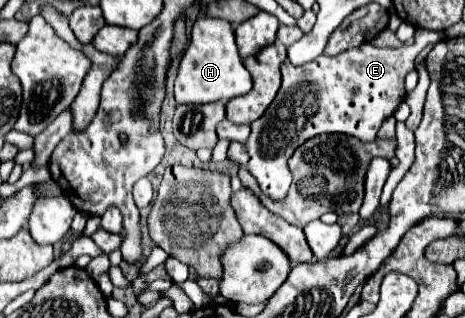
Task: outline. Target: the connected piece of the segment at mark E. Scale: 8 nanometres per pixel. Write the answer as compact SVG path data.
M362 43L336 57L320 55L318 59L292 65L284 61L282 87L266 113L252 123L248 141L230 145L230 159L244 165L260 183L262 191L272 199L284 199L292 183L288 169L290 155L310 137L322 133L344 133L360 141L374 141L380 125L388 119L406 97L404 77L416 67L414 59L422 47L380 49L372 43Z

